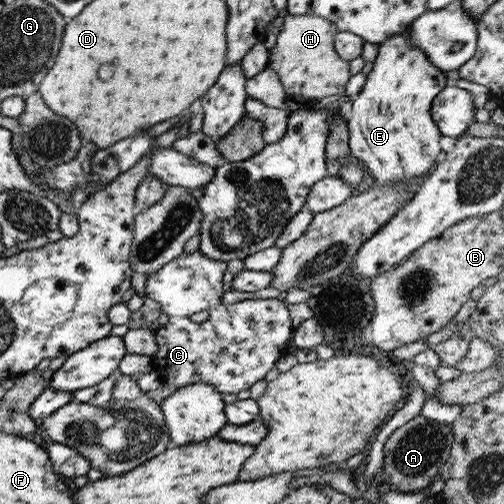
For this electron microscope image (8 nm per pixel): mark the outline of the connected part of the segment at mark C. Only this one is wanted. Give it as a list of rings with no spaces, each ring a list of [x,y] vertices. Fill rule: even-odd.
[[[199,250],[192,254],[180,254],[171,262],[163,265],[157,272],[147,276],[142,296],[156,300],[162,312],[168,314],[168,323],[155,331],[158,350],[152,356],[152,362],[163,379],[166,392],[172,394],[184,386],[206,382],[212,384],[220,394],[238,394],[248,390],[258,380],[262,380],[282,356],[288,354],[288,340],[292,336],[292,318],[286,304],[278,299],[252,299],[237,301],[232,304],[222,302],[225,286],[223,278],[227,263],[211,260]],[[208,312],[203,322],[193,322],[191,314]]]

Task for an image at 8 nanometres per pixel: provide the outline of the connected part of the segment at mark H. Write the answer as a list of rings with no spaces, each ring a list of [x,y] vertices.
[[[288,13],[274,47],[268,55],[272,70],[278,74],[287,94],[310,98],[326,98],[334,94],[345,94],[351,77],[349,61],[344,60],[334,49],[337,30],[332,22],[322,16],[310,14],[296,16]]]

